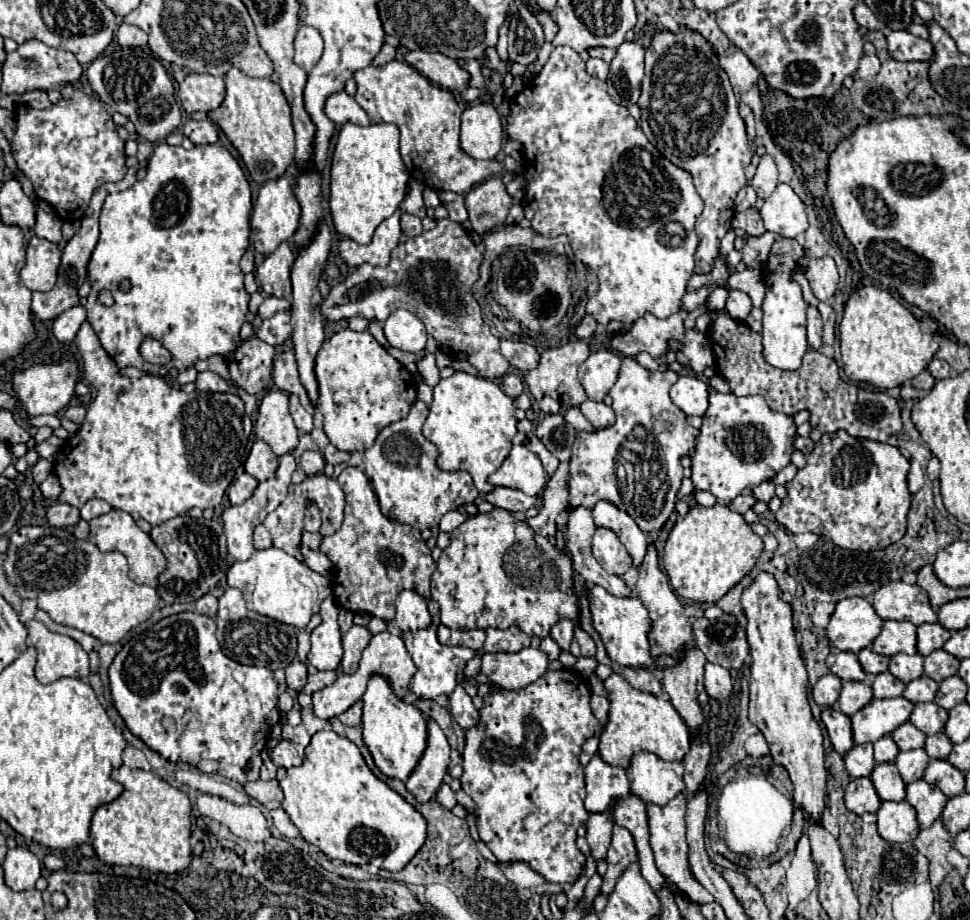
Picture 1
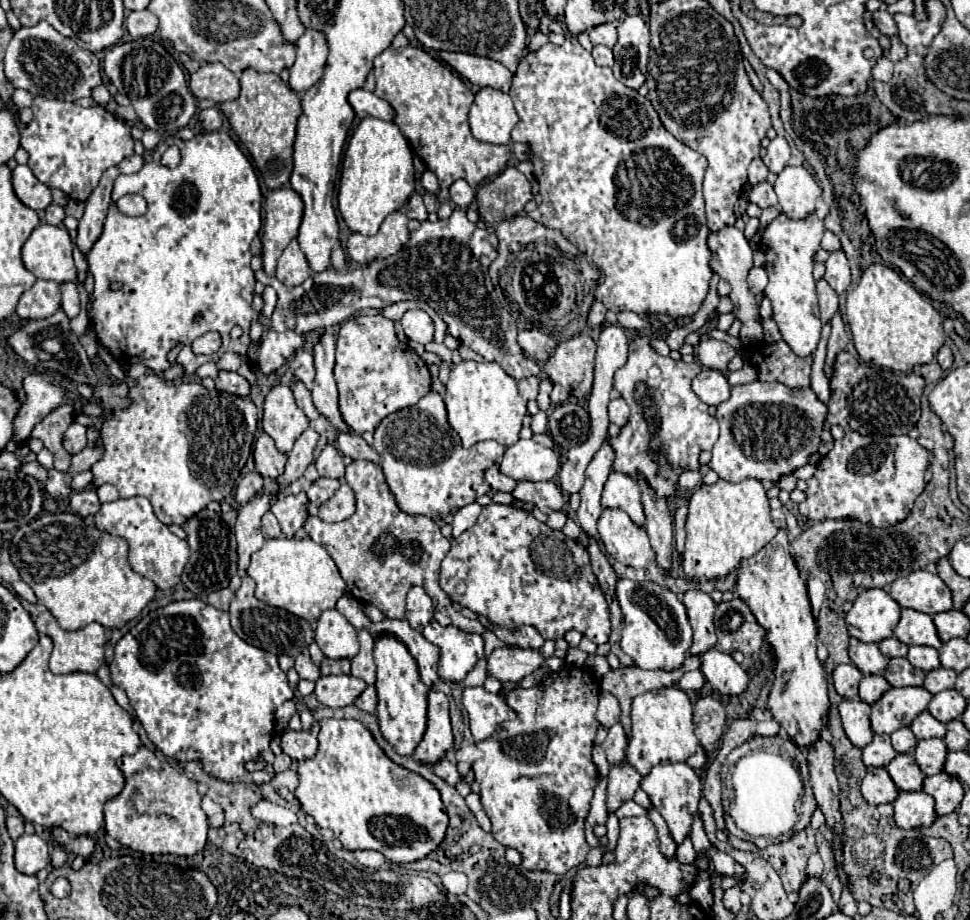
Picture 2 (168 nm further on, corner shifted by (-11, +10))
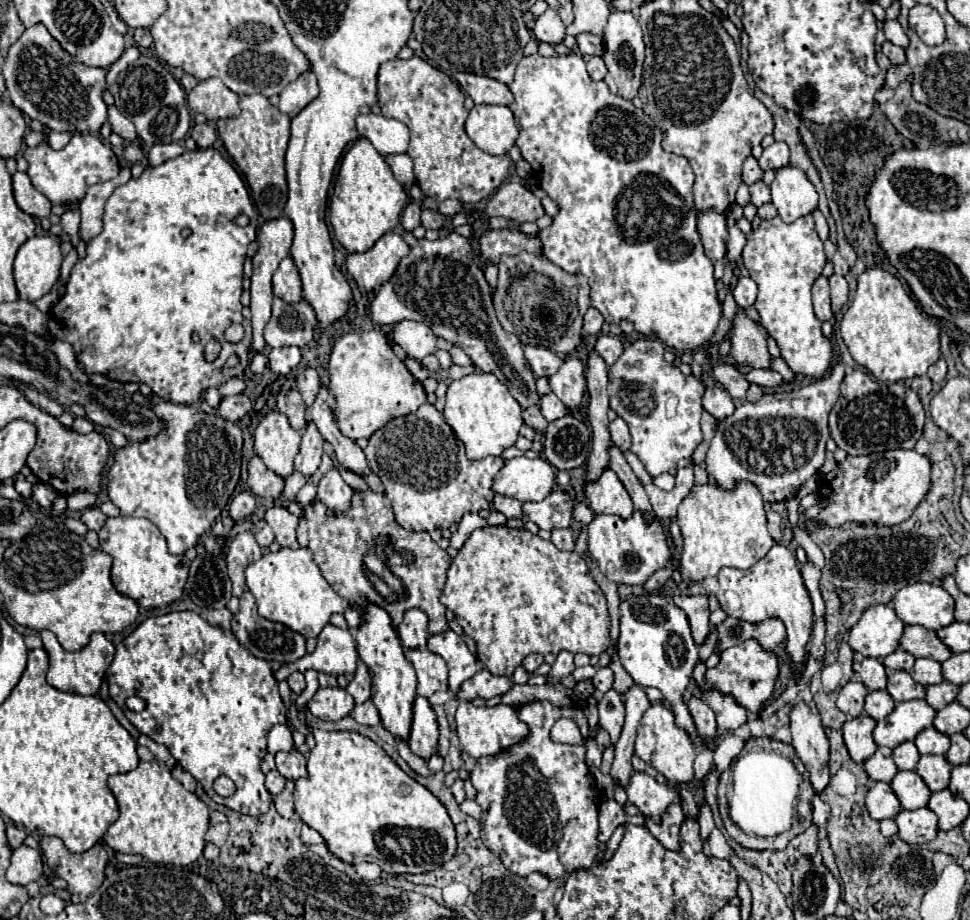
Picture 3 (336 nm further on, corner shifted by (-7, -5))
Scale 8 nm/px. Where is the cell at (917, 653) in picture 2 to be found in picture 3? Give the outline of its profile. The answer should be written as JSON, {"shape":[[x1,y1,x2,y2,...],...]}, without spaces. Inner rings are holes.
{"shape":[[917,658,915,666,909,670,911,678,923,686,931,686,931,684,941,684,943,682,943,674,941,674,941,664,937,660,931,658]]}

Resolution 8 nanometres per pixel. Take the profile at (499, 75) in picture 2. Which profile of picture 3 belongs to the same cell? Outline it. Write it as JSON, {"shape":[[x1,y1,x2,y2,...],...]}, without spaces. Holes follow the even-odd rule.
{"shape":[[459,72,455,80,463,88,463,92,475,100,475,104,503,104,503,106,513,104,513,94,507,88,507,84,501,84,493,78]]}

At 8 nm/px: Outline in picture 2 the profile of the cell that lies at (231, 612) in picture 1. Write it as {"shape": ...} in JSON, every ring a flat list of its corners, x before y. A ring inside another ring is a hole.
{"shape":[[243,577,243,583,237,589,235,599,231,601,231,607,229,607,233,631,249,645,265,649,269,653,289,655,289,657,301,655,307,649,307,645,313,641,313,631,311,631,309,623,285,609,277,609,277,607,271,607,271,605,255,599,253,591,255,591,255,581,251,581,251,577]]}

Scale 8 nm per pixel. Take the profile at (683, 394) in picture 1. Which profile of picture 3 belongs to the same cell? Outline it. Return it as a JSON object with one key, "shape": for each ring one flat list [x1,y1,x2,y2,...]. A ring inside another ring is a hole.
{"shape":[[713,386,713,388,705,388,703,408,717,420,723,420,735,412,735,402,731,400,731,396,727,396,727,390]]}

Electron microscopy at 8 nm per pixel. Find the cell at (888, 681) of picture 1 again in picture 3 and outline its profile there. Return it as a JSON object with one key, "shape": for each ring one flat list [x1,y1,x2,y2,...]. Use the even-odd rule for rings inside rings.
{"shape":[[889,670,889,684,887,692,893,696,895,702,905,702,905,700,915,700,915,698,925,698,925,686,917,684,907,672,903,670]]}

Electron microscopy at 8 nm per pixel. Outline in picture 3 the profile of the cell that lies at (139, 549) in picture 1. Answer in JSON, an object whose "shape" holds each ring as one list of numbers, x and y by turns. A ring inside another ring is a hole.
{"shape":[[109,518,99,532,99,542,101,550,113,558,111,580,115,590,133,598,141,608,163,608,183,596,191,560,169,554,165,536,147,518]]}

